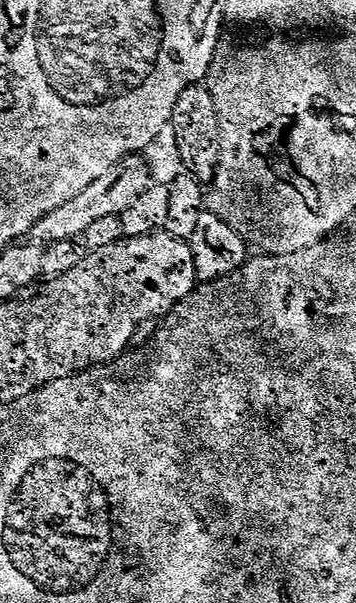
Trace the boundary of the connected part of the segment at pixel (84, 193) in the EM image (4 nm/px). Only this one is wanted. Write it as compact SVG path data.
M138 154L125 156L120 162L108 166L108 170L104 170L104 174L100 174L100 178L92 182L92 186L80 190L76 198L68 198L68 202L64 202L64 206L56 206L52 214L44 214L44 218L40 218L40 222L36 222L29 232L29 239L45 246L52 242L85 237L88 226L92 226L92 222L96 222L99 218L121 216L134 199L144 194L144 190L151 183L150 171L145 159Z

